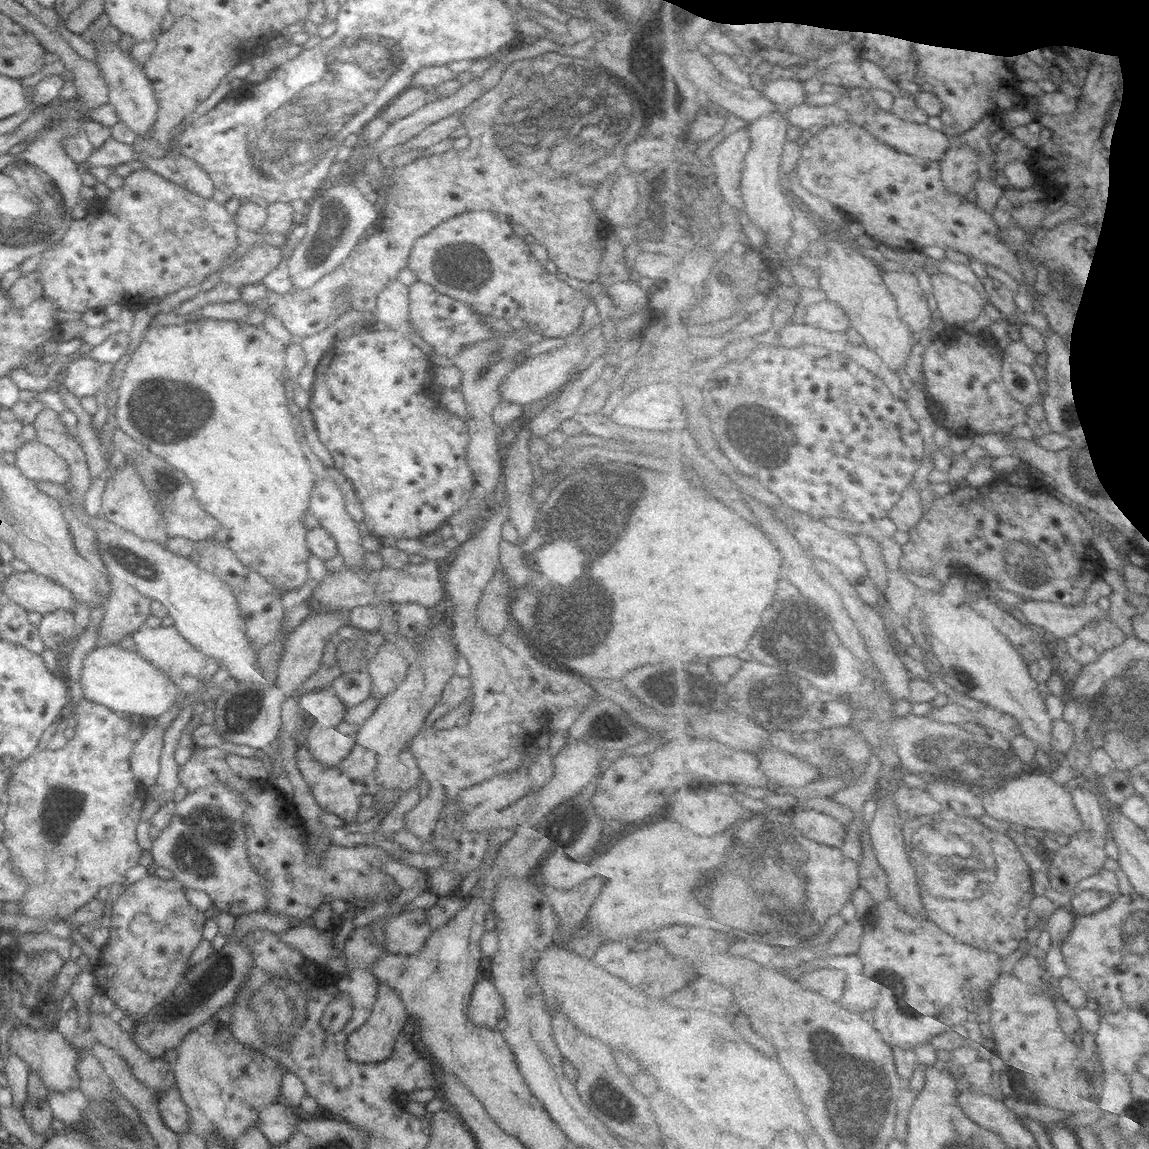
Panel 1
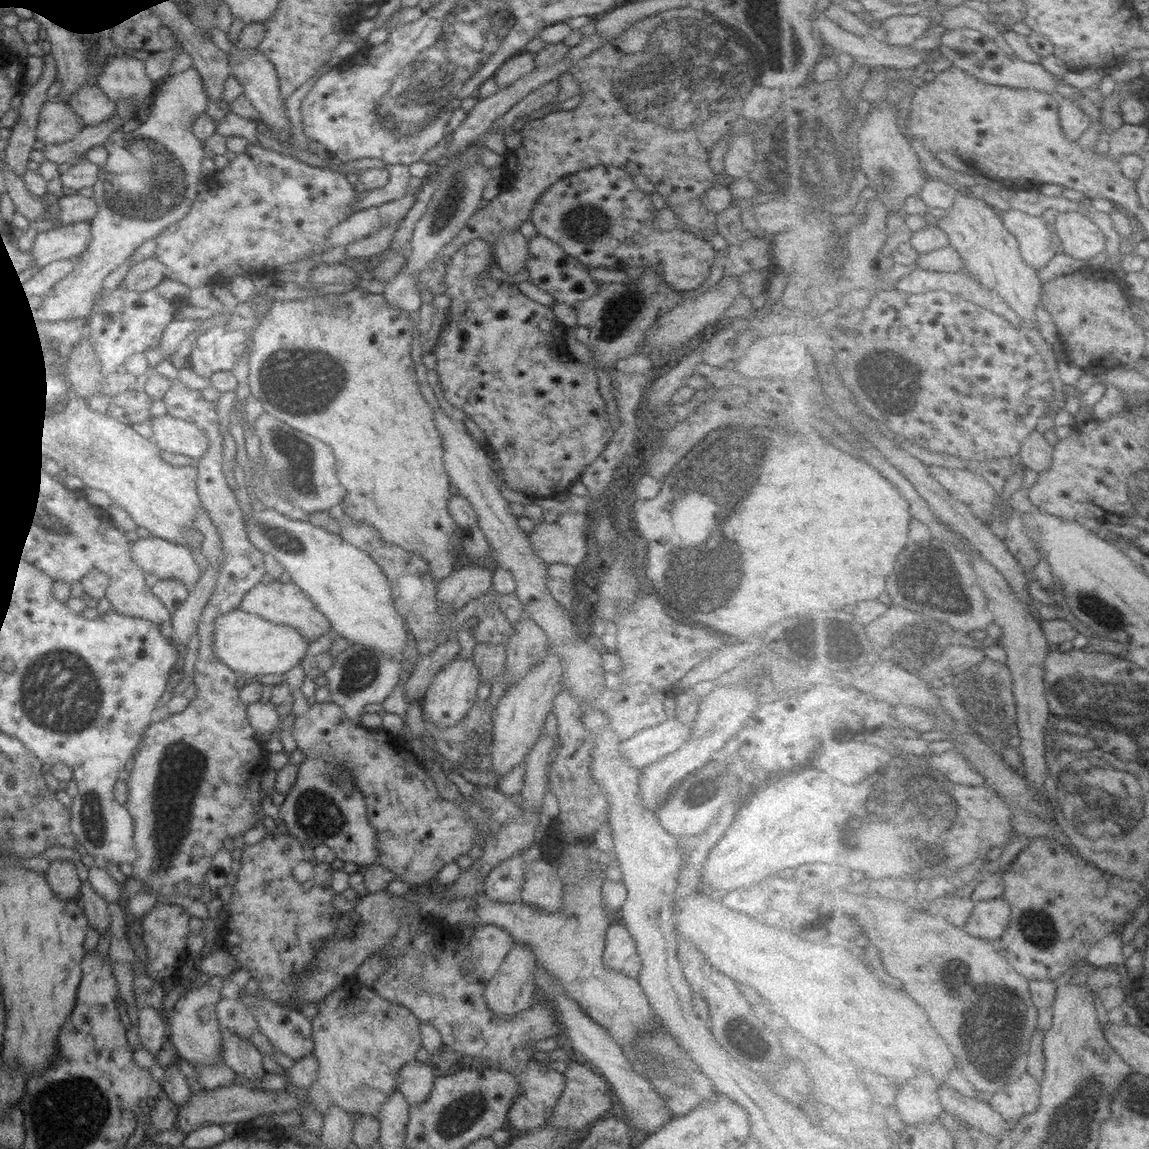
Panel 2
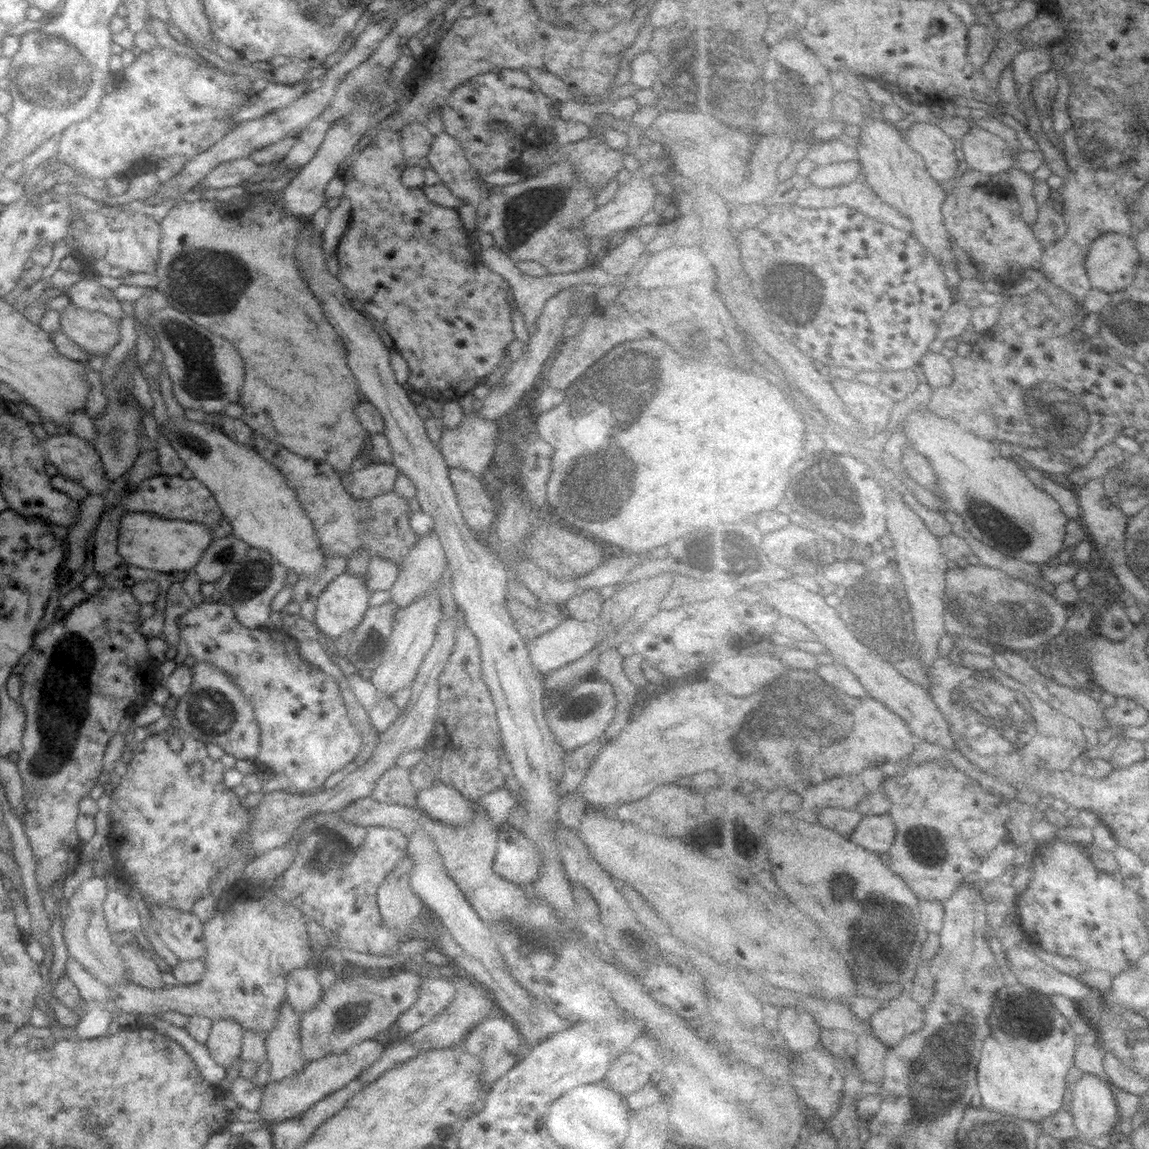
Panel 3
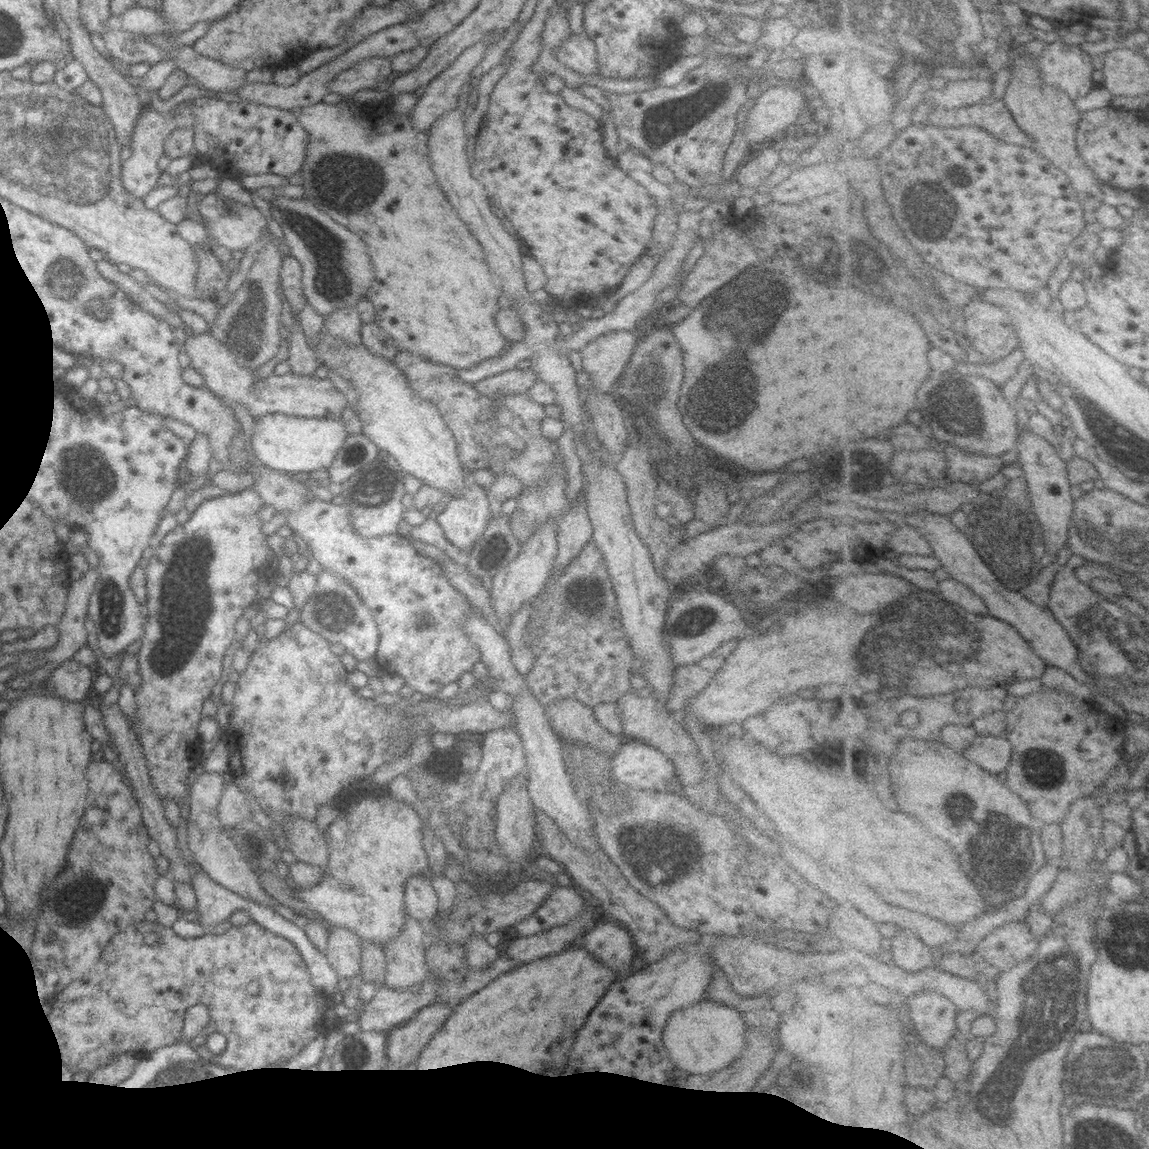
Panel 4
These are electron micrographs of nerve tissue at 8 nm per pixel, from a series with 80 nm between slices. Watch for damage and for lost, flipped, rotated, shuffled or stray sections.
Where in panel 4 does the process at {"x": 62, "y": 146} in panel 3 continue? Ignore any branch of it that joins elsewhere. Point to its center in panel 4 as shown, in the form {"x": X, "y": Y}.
{"x": 307, "y": 4}

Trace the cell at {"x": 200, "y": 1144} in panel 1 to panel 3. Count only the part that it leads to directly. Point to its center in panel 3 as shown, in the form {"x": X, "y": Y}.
{"x": 225, "y": 1043}

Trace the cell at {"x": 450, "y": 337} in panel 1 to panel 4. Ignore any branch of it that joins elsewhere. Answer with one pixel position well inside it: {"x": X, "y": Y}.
{"x": 580, "y": 54}

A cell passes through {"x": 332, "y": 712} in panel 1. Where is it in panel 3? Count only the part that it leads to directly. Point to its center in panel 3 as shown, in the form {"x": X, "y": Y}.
{"x": 342, "y": 607}

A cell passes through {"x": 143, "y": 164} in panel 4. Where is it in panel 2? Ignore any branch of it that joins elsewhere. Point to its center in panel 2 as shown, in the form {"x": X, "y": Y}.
{"x": 124, "y": 323}

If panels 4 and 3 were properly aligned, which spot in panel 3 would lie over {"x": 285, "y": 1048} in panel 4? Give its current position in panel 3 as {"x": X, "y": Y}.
{"x": 175, "y": 1148}

